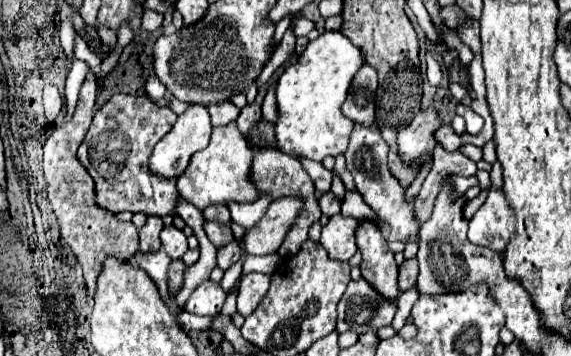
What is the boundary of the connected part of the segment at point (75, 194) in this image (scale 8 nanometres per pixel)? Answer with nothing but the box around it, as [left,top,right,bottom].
[44,73,138,299]

